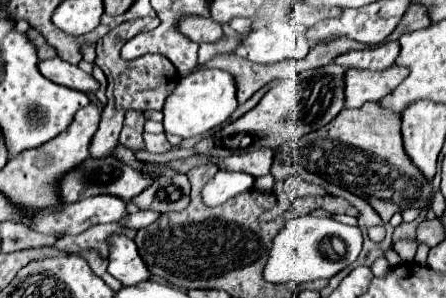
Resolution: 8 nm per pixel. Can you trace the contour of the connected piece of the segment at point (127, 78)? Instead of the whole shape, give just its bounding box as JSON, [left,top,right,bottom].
[89,17,179,157]

